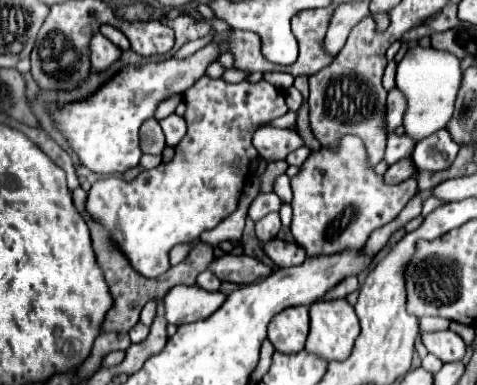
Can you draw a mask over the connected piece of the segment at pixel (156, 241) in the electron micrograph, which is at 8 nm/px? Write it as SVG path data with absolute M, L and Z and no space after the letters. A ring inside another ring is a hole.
M201 76L201 78L185 92L185 104L187 104L187 112L185 112L187 134L185 134L185 138L175 146L175 156L173 156L173 160L171 160L169 164L159 164L159 166L153 168L153 170L143 170L143 172L141 172L135 180L131 180L131 182L125 182L123 178L115 178L115 176L103 178L103 180L95 182L95 184L91 186L91 190L87 192L87 202L85 202L87 214L89 214L95 222L99 222L99 224L109 232L111 242L121 250L121 254L125 254L125 258L127 258L129 264L137 270L137 274L141 274L141 276L145 276L145 278L157 278L157 276L165 274L165 272L171 268L171 264L169 264L169 250L171 250L173 246L177 246L177 244L189 244L189 242L197 240L197 238L201 236L201 232L215 228L223 218L227 218L227 216L237 208L237 200L239 200L241 190L243 190L243 184L245 184L245 180L247 180L247 176L249 176L249 164L251 164L251 160L257 156L257 150L255 150L253 144L251 144L251 134L253 134L259 126L263 126L263 124L267 124L267 122L271 122L271 120L275 120L275 118L279 118L279 116L283 116L283 114L287 112L287 104L285 104L283 92L277 90L275 86L271 86L271 84L265 82L265 80L261 80L261 82L257 82L257 84L249 84L249 82L227 84L227 82L223 82L221 78L219 78L219 80L213 80L213 78L209 78L209 76Z

